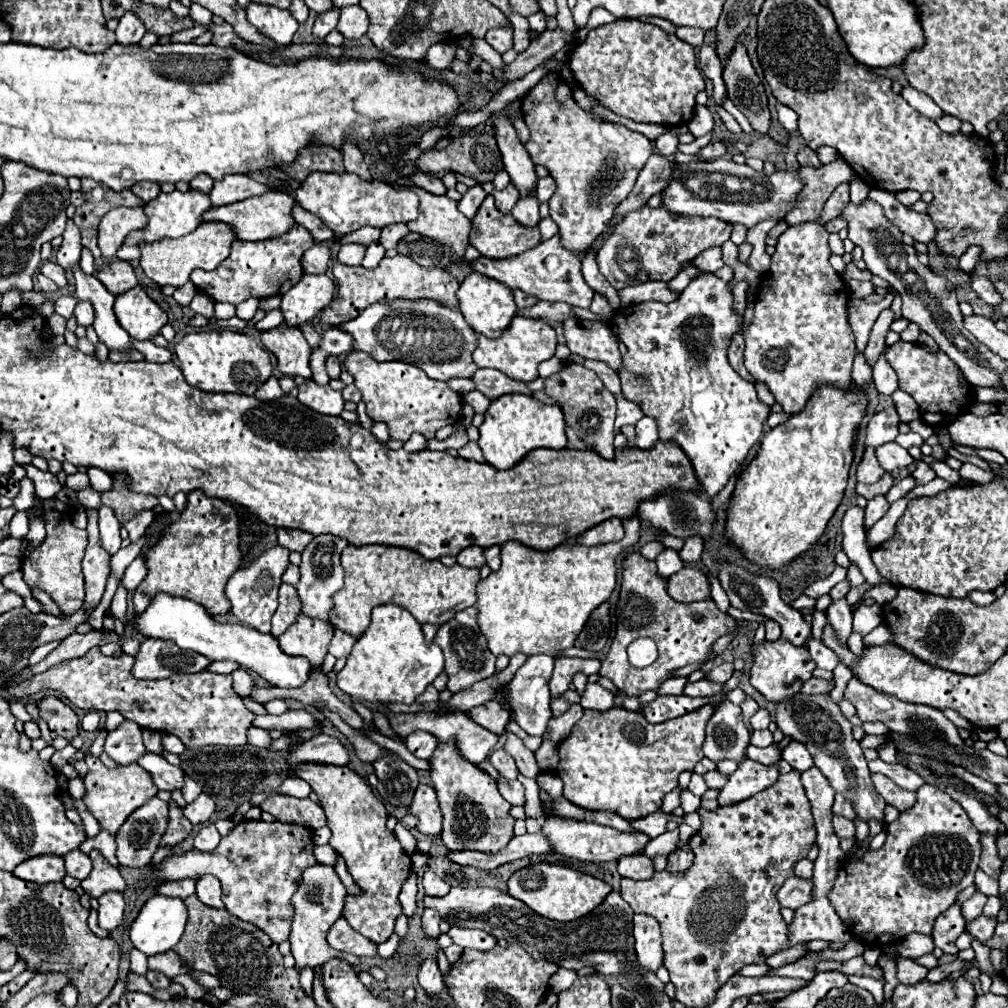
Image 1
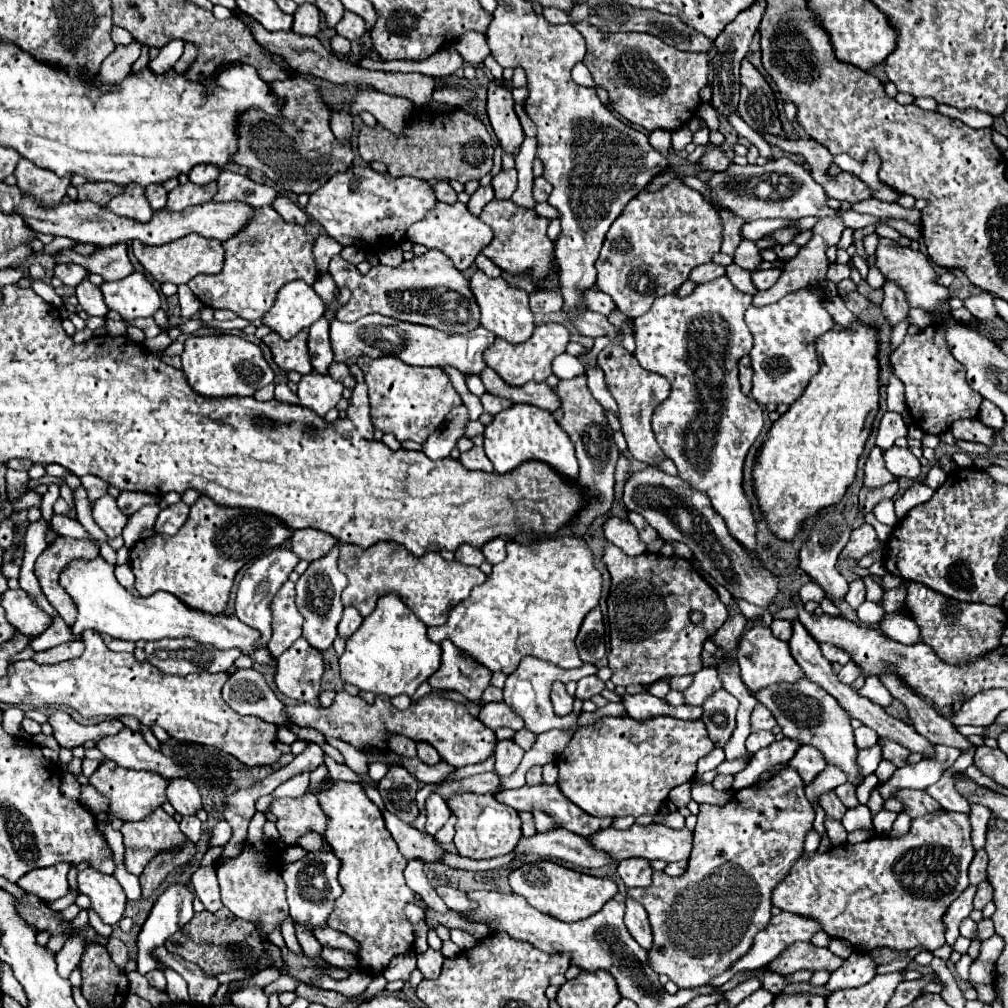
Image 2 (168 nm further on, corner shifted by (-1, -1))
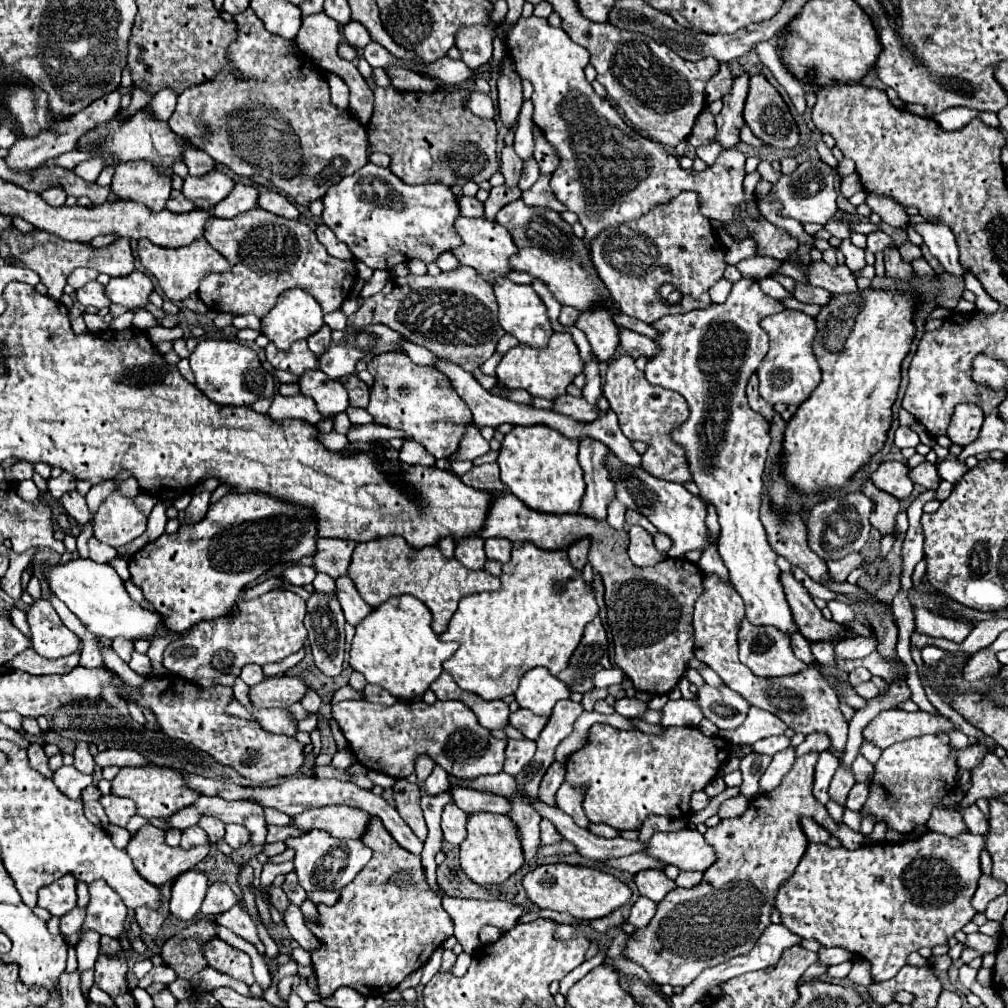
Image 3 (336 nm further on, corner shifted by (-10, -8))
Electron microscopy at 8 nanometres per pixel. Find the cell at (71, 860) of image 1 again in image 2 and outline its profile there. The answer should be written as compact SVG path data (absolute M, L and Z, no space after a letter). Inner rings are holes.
M81 870L77 874L79 892L89 896L91 910L99 914L105 924L117 924L125 910L125 892L115 878L107 874L97 874L97 870Z

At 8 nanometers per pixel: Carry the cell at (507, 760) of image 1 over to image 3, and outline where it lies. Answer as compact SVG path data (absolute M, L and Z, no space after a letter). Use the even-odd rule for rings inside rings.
M508 739L508 747L506 747L506 761L504 761L504 771L512 777L516 777L526 763L530 763L530 759L534 757L536 751L536 743L530 739Z

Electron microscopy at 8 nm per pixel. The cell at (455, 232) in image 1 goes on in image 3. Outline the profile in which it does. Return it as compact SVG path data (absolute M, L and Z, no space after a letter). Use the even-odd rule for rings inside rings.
M458 217L454 227L456 227L458 235L462 237L462 245L458 249L452 249L450 253L460 261L460 265L472 267L488 283L494 283L498 277L502 277L504 273L510 271L508 257L514 255L518 249L516 249L516 245L514 245L514 241L512 241L512 237L510 237L506 227L498 225L496 221L488 221L484 217L480 217L480 219Z

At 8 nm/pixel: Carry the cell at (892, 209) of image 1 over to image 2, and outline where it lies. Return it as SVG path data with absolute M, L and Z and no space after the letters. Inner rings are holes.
M777 158L777 160L769 160L767 164L763 166L737 166L737 164L731 164L731 168L725 172L725 174L713 174L711 180L707 182L707 186L711 188L711 198L705 198L707 202L719 202L721 206L729 208L731 212L735 212L737 216L741 216L745 222L751 222L751 220L759 220L759 218L789 218L789 220L799 220L803 216L815 216L815 218L825 218L825 216L841 216L843 218L843 226L847 228L865 228L865 226L877 226L881 222L893 226L895 230L899 230L903 236L911 238L911 240L919 240L921 238L921 232L905 222L905 220L891 220L891 218L875 218L875 216L869 216L869 214L859 214L855 210L845 210L845 212L839 212L839 210L833 210L827 206L827 196L823 192L823 188L811 178L811 172L793 162L791 158ZM765 182L771 182L773 186L773 192L769 198L757 198L757 188L759 184L765 184Z

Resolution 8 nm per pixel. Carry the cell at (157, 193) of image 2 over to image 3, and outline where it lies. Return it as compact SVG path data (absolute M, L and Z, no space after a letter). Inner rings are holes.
M172 191L172 193L170 193L170 199L168 199L168 203L166 203L166 209L172 211L172 213L186 213L186 211L192 211L192 209L196 209L196 207L194 207L194 203L190 203L190 201L182 195L182 191Z

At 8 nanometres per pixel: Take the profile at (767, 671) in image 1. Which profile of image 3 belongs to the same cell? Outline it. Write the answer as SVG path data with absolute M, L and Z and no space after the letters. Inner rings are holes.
M746 619L740 629L740 661L762 679L794 675L808 667L794 657L786 633L774 627L756 627Z

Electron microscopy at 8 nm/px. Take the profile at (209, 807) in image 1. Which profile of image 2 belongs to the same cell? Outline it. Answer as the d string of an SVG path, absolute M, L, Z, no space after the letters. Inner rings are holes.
M183 816L179 828L193 844L199 842L199 838L201 838L201 820L197 816Z

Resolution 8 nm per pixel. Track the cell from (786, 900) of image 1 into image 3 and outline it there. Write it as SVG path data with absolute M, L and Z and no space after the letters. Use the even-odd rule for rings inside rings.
M928 831L926 835L910 839L910 841L904 841L904 843L866 843L866 845L854 849L854 851L844 849L844 847L830 849L828 845L810 843L806 853L804 853L804 857L802 857L802 861L800 861L800 865L796 867L796 873L788 881L784 881L784 885L780 887L780 891L776 895L776 909L780 911L782 925L786 925L792 933L798 933L802 939L816 939L824 947L844 947L844 949L860 955L862 959L872 963L874 981L886 981L886 979L892 979L906 965L906 959L908 959L908 955L912 951L918 951L920 947L948 945L948 939L954 937L956 931L960 931L966 923L972 921L976 911L972 909L970 899L972 899L972 895L976 891L978 877L982 875L980 873L980 851L982 849L984 849L984 837L978 837L978 835L970 833L970 831L960 833L958 837L946 837L942 833Z

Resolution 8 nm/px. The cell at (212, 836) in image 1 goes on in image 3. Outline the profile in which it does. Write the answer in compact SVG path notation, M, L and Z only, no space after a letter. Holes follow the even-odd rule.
M226 825L224 839L232 849L238 849L240 845L248 843L248 831L242 825Z

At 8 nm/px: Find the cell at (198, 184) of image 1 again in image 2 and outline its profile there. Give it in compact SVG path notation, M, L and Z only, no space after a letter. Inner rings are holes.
M197 164L197 166L193 166L193 170L189 170L187 176L189 176L191 182L205 186L205 184L217 180L219 172L221 172L221 170L219 170L217 166L213 166L213 164Z

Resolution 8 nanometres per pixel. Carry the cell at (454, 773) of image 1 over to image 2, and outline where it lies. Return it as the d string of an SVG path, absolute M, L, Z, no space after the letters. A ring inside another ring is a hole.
M455 794L447 800L451 810L457 816L455 824L455 846L459 856L467 856L473 860L493 858L511 852L521 838L521 820L519 814L501 802L497 802L491 794Z

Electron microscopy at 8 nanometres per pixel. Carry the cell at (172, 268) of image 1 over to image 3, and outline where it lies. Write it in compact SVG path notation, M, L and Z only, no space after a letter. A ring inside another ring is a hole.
M142 239L142 241L138 241L138 257L140 257L140 263L146 267L146 271L156 277L158 285L162 287L162 291L166 293L166 297L170 301L184 301L186 297L196 293L200 281L206 275L230 271L230 263L206 239L194 241L192 245L178 247L178 249L158 247L158 245Z

